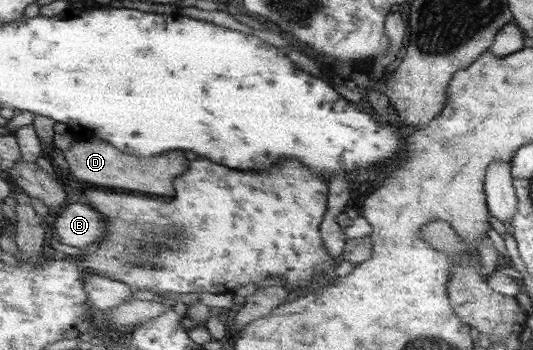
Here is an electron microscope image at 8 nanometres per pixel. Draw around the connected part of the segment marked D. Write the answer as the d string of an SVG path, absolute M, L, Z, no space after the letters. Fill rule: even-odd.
M79 138L72 149L63 153L64 158L70 163L70 173L79 182L86 186L108 186L108 188L124 188L134 192L150 192L158 196L176 196L174 190L174 178L188 172L190 160L184 152L168 152L154 158L140 158L140 156L128 156L108 144L106 140L92 140L84 142Z

